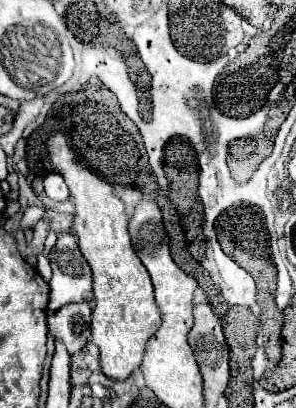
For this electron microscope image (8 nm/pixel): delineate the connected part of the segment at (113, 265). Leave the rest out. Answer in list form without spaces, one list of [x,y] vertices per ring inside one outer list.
[[[57,131],[47,139],[47,151],[51,157],[51,165],[57,173],[63,175],[71,195],[69,201],[75,205],[75,219],[73,219],[73,233],[77,235],[79,249],[87,263],[93,269],[93,293],[95,293],[95,309],[93,309],[93,321],[91,321],[91,331],[93,331],[93,343],[99,347],[99,357],[101,357],[101,367],[103,373],[113,377],[113,379],[127,379],[135,367],[141,365],[143,349],[147,339],[159,329],[161,317],[159,309],[153,299],[153,283],[151,277],[145,269],[145,265],[137,259],[135,249],[131,245],[131,237],[127,231],[129,225],[129,215],[125,213],[125,203],[115,195],[113,185],[95,175],[91,169],[83,167],[79,163],[75,149],[71,147],[71,139],[67,133]]]

